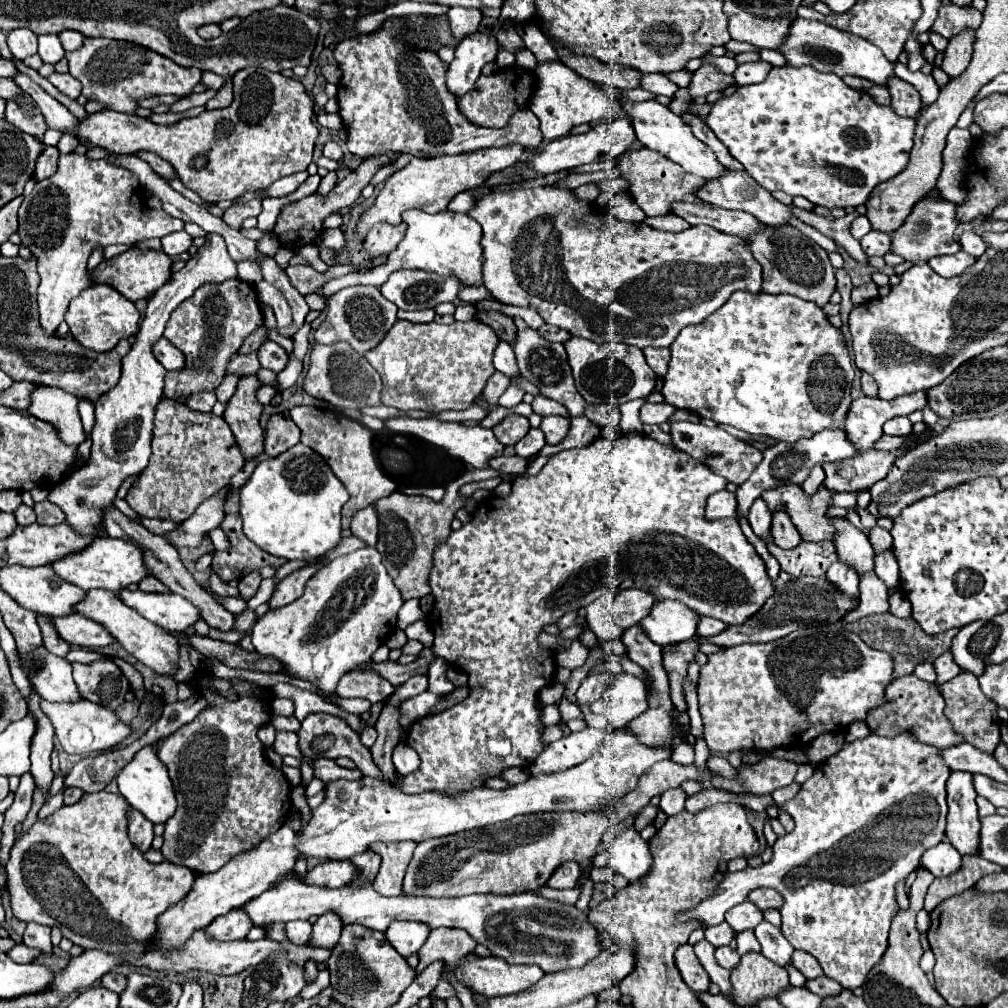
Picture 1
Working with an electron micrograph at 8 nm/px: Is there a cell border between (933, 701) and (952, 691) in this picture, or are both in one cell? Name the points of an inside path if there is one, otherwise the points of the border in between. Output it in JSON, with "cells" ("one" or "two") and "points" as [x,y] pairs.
{"cells":"two","points":[[938,685],[945,699],[945,714],[952,722],[955,732],[964,736],[966,743]]}

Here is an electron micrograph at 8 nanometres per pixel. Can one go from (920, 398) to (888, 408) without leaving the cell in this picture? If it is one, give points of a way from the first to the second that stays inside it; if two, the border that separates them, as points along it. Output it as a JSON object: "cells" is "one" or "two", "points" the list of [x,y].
{"cells":"one","points":[[893,411]]}

